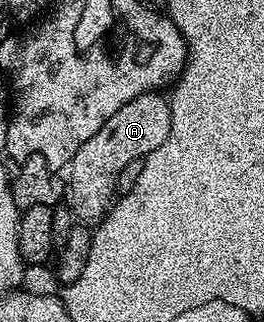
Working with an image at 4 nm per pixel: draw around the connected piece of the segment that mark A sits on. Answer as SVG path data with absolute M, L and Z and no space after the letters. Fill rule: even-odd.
M147 92L122 106L94 134L94 138L82 142L78 154L66 169L66 203L73 217L85 226L95 225L104 219L117 195L118 174L130 162L143 160L170 134L172 105L167 95L160 92ZM68 175L68 176L67 176Z

